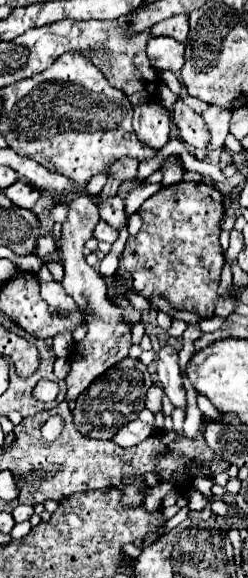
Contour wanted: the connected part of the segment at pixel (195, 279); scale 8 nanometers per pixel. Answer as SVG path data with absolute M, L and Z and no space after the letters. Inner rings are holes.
M176 183L162 187L146 199L138 213L142 227L136 237L128 237L120 255L120 267L114 273L118 297L134 291L142 297L164 297L174 309L192 311L202 319L212 317L218 301L218 285L225 263L220 247L220 221L224 217L224 195L204 183Z

